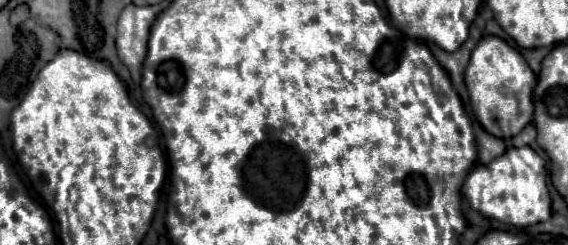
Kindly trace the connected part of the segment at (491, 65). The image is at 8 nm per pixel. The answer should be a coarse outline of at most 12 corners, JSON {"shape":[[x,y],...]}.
{"shape":[[484,35],[464,81],[474,115],[510,141],[532,121],[536,75]]}

